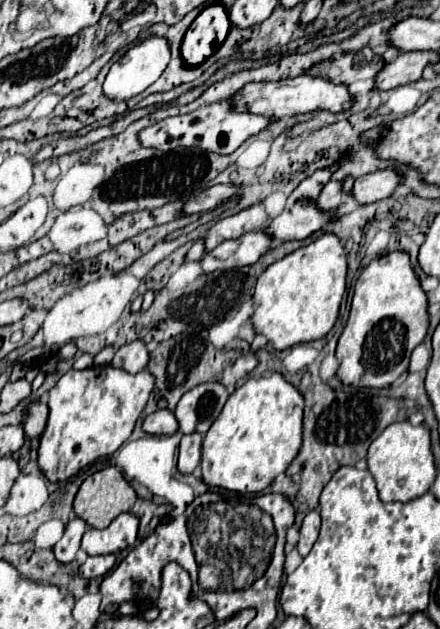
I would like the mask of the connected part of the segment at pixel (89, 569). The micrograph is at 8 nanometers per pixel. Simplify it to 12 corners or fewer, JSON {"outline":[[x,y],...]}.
{"outline":[[114,554],[88,556],[80,566],[82,578],[98,578],[112,570]]}

